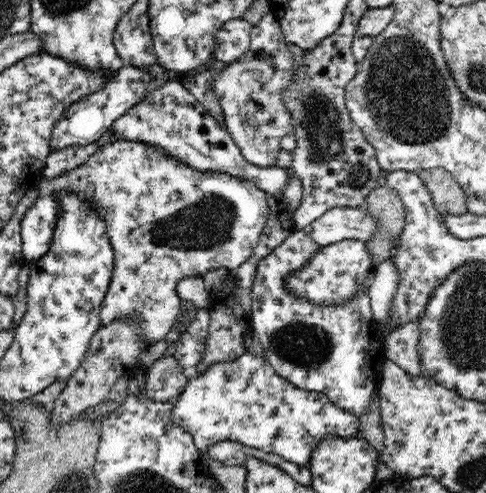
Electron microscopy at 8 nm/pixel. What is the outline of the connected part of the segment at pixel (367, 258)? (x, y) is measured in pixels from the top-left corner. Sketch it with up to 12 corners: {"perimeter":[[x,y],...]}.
{"perimeter":[[366,243],[321,246],[284,276],[298,299],[341,305],[368,292],[375,268]]}

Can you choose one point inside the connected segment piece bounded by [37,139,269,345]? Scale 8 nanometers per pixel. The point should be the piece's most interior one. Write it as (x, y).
(165, 220)

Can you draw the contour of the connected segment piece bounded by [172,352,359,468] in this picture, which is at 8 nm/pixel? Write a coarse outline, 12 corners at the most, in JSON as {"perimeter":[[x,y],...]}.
{"perimeter":[[246,352],[190,372],[172,423],[309,468],[358,417]]}

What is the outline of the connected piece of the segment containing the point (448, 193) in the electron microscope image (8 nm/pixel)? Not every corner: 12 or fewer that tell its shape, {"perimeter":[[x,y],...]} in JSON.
{"perimeter":[[443,168],[420,170],[436,209],[468,213],[466,193]]}

